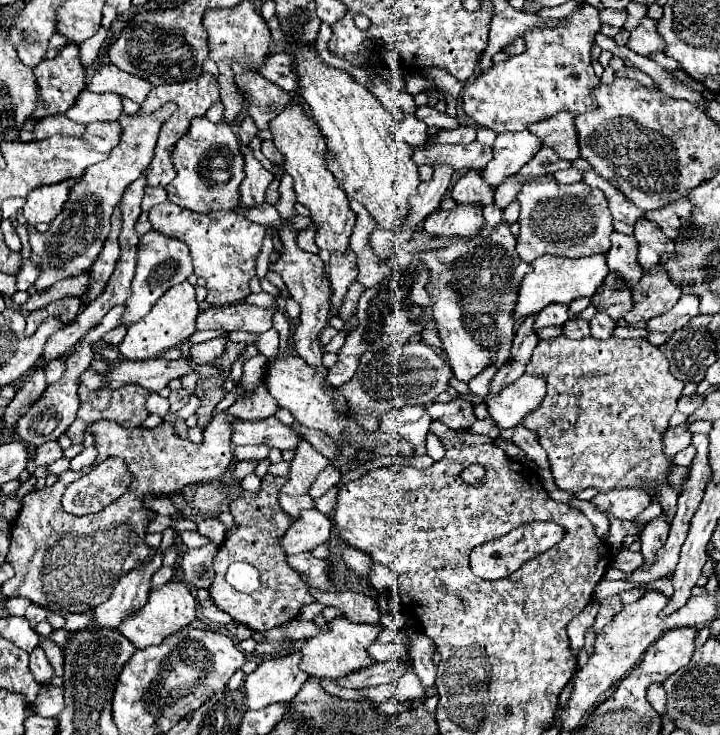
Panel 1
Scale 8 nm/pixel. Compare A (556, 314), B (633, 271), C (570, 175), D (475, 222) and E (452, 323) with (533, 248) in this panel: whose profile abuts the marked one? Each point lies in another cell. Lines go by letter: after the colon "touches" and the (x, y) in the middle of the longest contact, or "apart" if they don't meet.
A: apart
B: touches (610, 243)
C: touches (563, 183)
D: apart
E: touches (519, 255)

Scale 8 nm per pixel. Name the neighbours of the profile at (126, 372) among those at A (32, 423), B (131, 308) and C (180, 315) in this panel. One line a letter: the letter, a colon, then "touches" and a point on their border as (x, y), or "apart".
A: touches (82, 373)
B: apart
C: touches (140, 360)

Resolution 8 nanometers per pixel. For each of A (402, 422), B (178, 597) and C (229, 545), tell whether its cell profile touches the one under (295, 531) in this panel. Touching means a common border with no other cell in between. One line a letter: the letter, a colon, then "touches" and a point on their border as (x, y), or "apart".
A: apart
B: apart
C: touches (282, 536)

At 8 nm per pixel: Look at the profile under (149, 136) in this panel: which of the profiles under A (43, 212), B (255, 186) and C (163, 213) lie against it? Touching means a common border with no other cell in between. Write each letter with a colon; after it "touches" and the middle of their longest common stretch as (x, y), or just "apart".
A: touches (65, 201)
B: apart
C: apart

